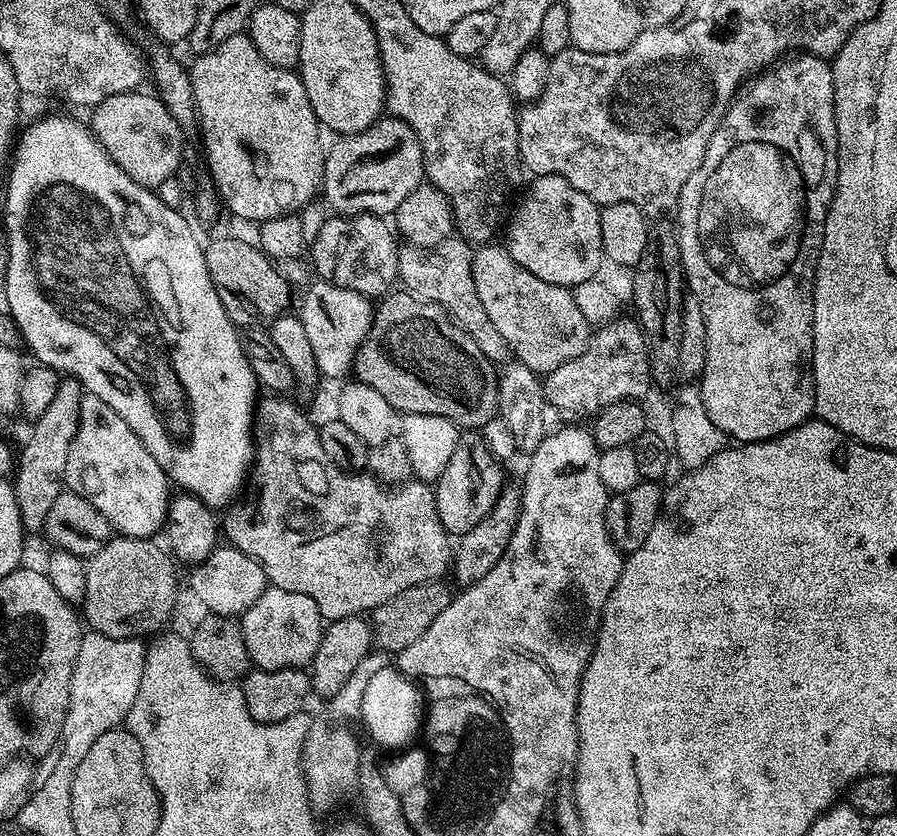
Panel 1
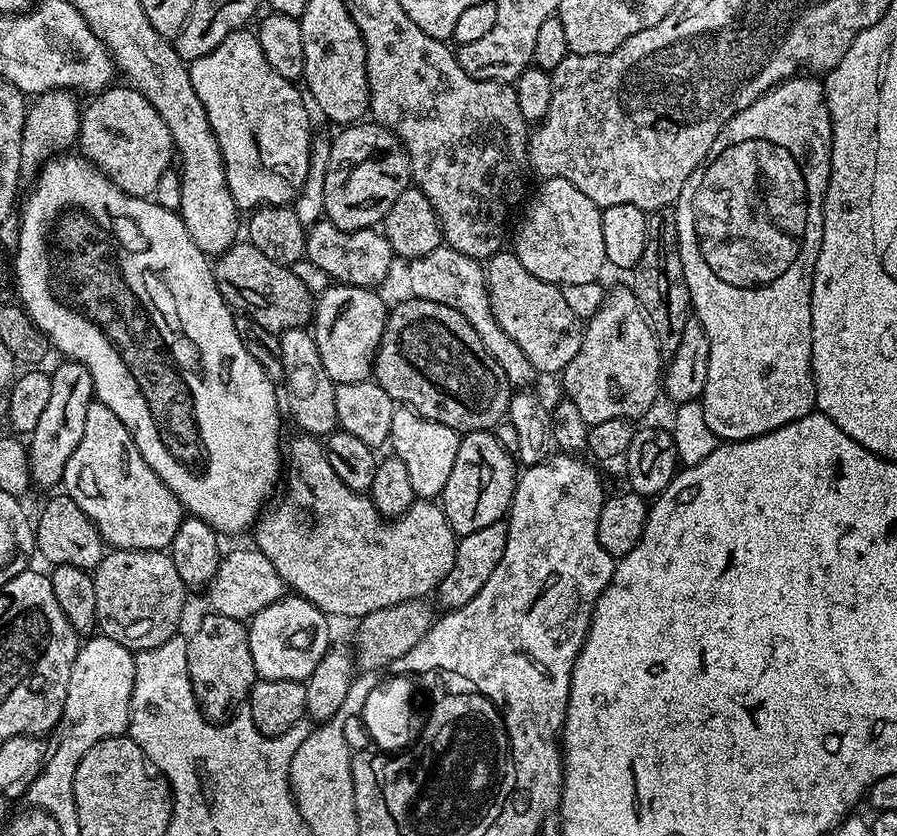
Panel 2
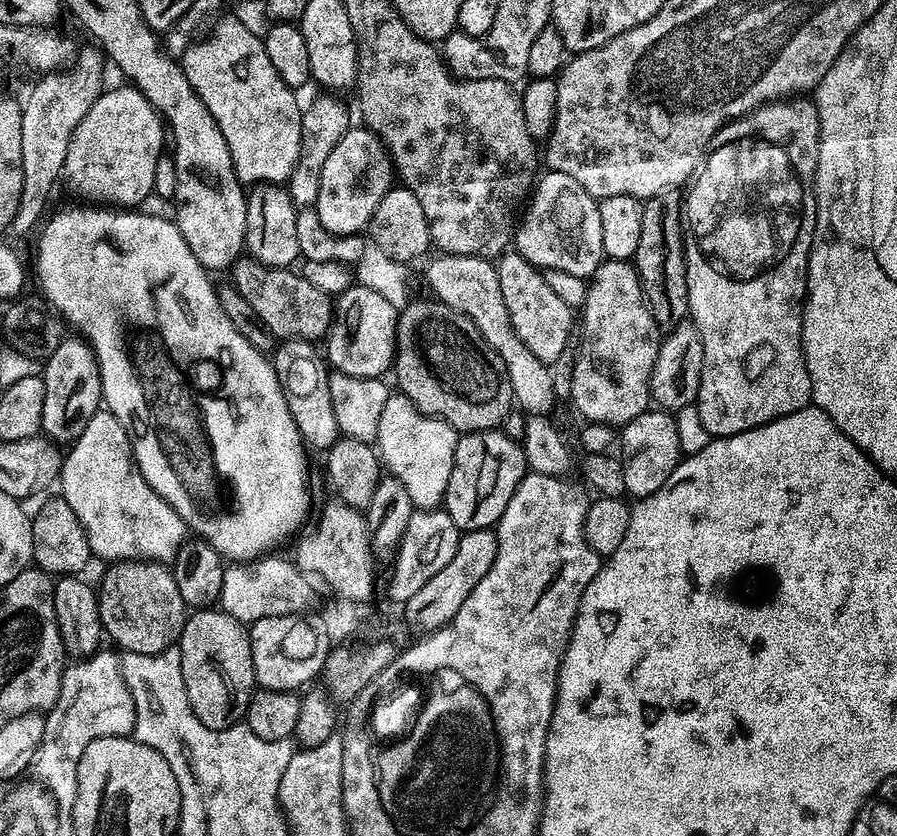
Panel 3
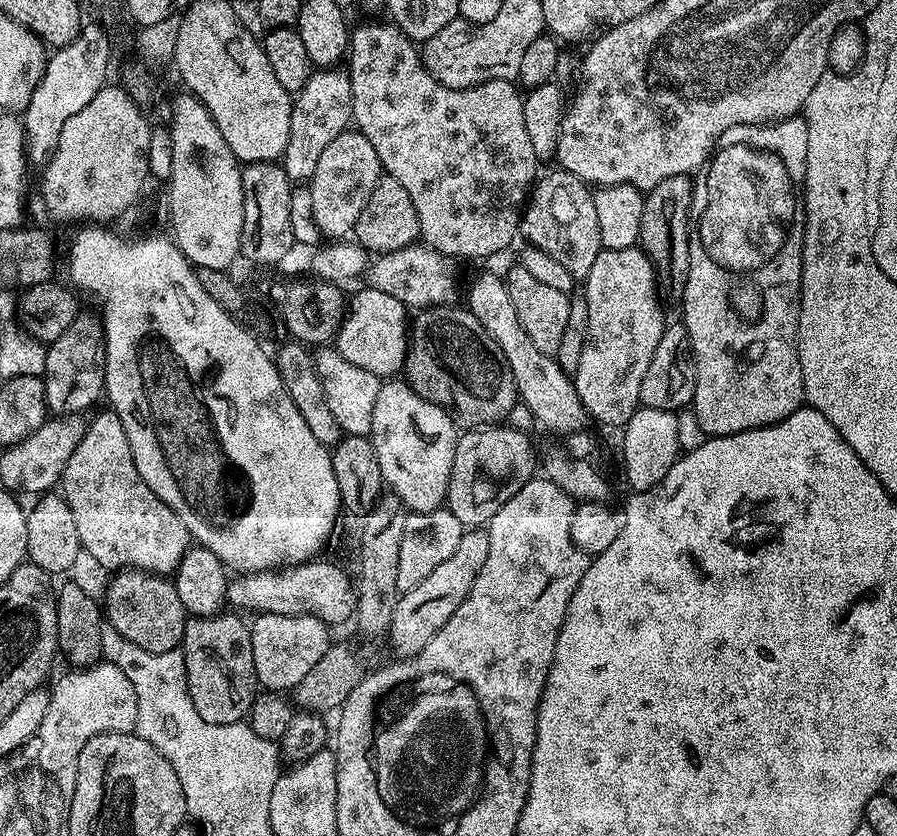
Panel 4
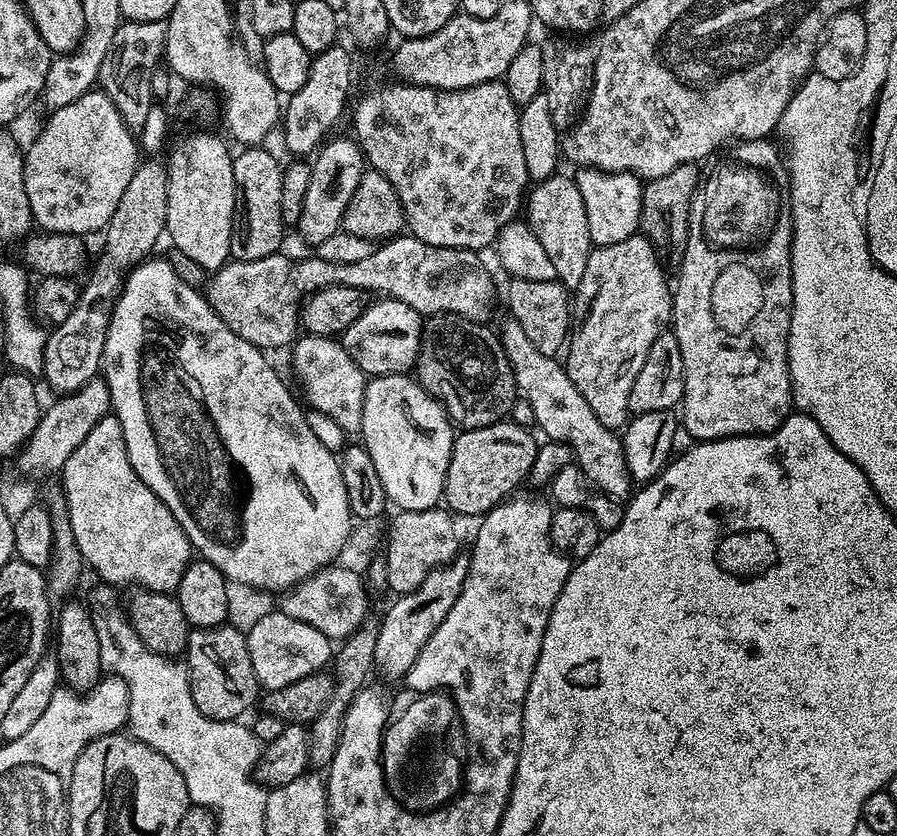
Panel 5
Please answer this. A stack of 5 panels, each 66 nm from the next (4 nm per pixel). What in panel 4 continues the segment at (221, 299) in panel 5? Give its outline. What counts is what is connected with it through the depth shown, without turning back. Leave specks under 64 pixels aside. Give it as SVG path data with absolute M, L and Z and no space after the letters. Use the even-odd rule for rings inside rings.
M414 243L402 250L377 255L366 280L371 287L398 298L398 302L412 310L448 306L455 301L452 299L456 296L456 284L448 277L452 264L451 259L435 252L433 248Z

